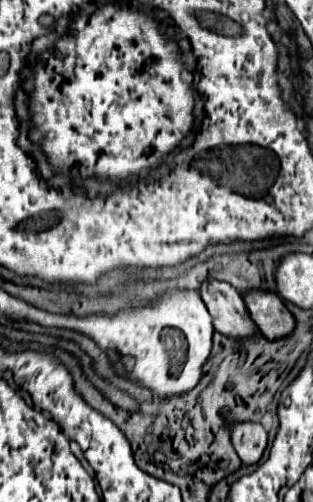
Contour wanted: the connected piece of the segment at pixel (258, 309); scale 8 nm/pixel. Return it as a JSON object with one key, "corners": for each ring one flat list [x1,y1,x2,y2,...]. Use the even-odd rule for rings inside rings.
{"corners":[[251,291,243,295,251,319,257,323,265,339,277,341,287,337,295,329,295,317,289,313,285,303,269,291]]}

